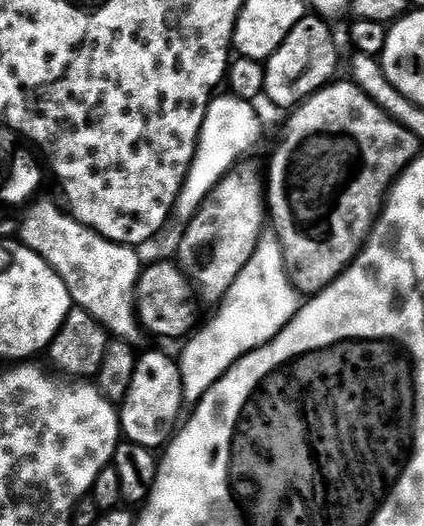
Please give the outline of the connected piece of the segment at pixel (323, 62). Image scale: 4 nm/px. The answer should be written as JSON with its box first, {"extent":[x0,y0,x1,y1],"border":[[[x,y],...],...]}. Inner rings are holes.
{"extent":[263,16,339,111],"border":[[[308,16],[299,21],[297,28],[293,28],[289,36],[285,36],[281,48],[277,48],[277,52],[273,52],[273,56],[265,63],[267,71],[263,92],[266,101],[290,111],[299,103],[306,102],[312,94],[316,94],[336,77],[339,46],[335,43],[331,26],[332,23],[322,16]]]}

